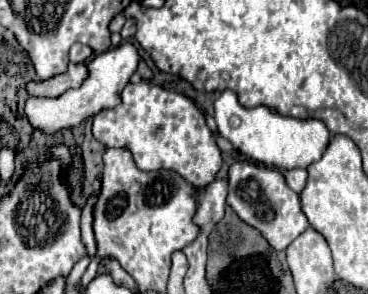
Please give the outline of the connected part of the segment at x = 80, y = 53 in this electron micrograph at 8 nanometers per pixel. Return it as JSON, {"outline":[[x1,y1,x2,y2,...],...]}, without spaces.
{"outline":[[73,44,71,46,71,52,69,52,69,58,71,58,71,62,85,62,85,60,89,60,91,58,91,48,89,46,85,46,85,44]]}

